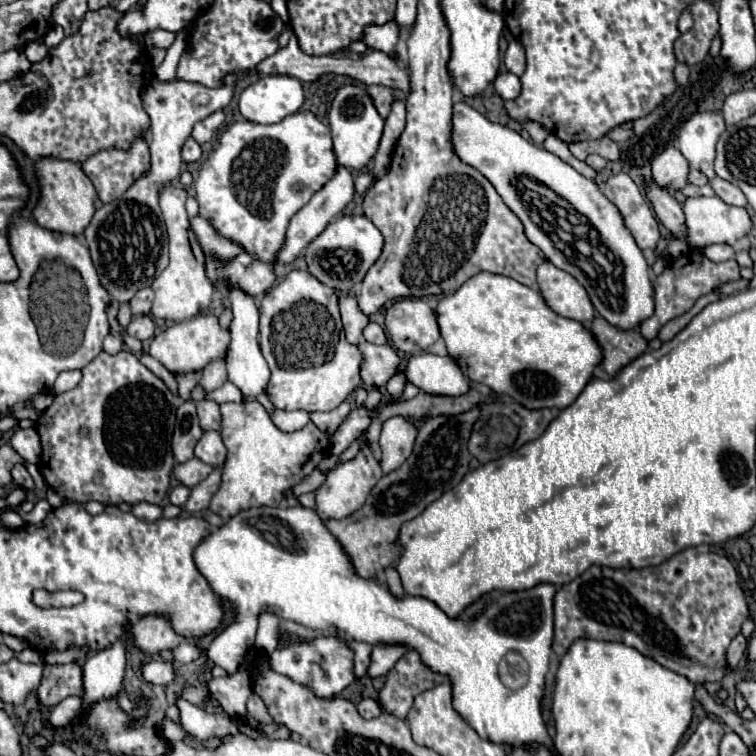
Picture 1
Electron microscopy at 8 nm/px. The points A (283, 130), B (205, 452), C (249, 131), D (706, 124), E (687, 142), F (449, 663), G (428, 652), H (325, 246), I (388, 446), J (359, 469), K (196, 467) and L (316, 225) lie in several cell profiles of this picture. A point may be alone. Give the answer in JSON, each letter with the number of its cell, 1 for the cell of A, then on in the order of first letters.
{"A":1,"B":2,"C":1,"D":3,"E":3,"F":4,"G":4,"H":5,"I":6,"J":7,"K":8,"L":9}

